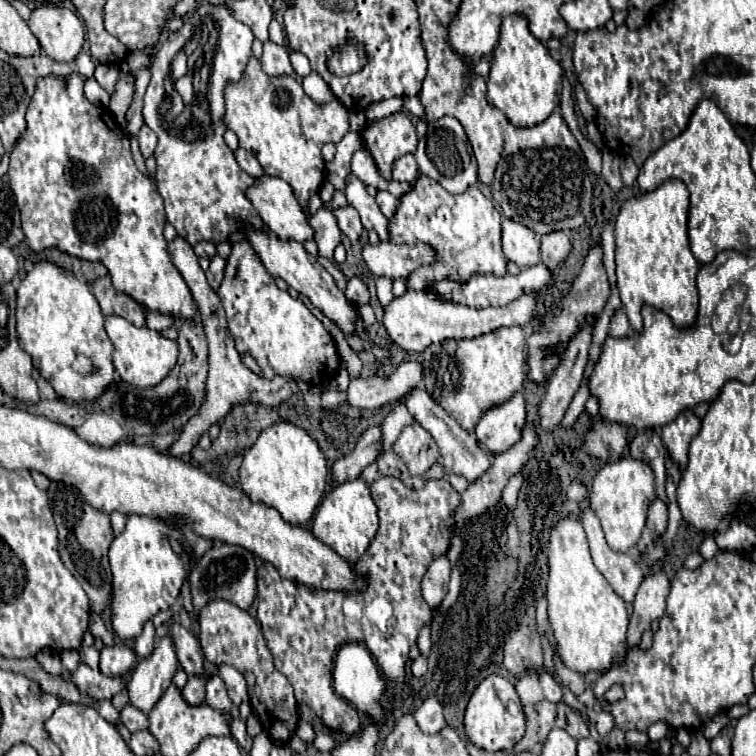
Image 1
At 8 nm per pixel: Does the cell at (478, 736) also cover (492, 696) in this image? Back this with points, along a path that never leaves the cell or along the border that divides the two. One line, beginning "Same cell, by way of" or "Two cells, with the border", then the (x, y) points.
Same cell, by way of (477, 735)

